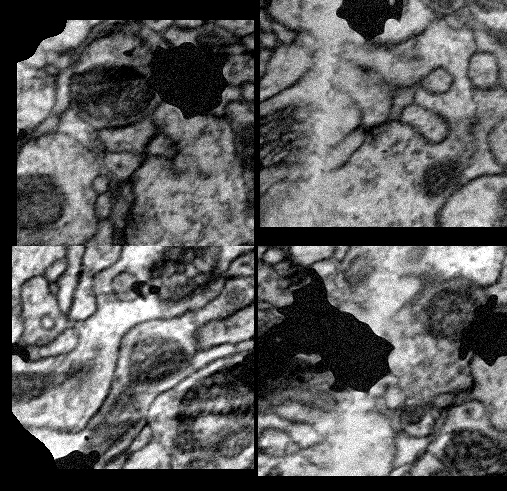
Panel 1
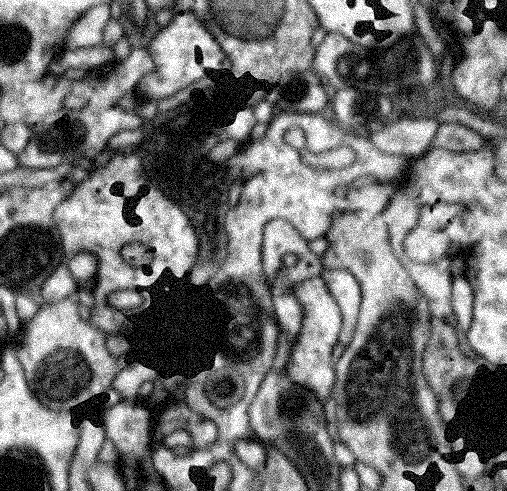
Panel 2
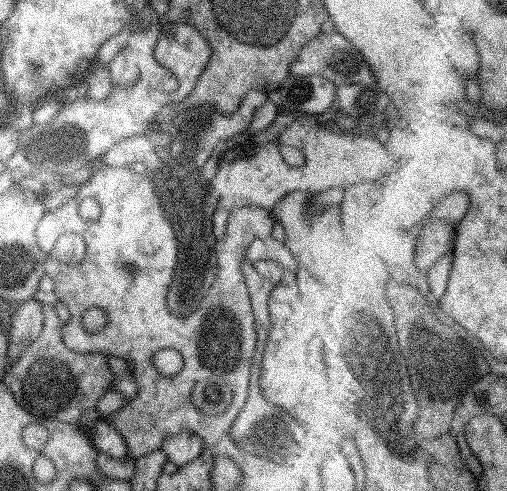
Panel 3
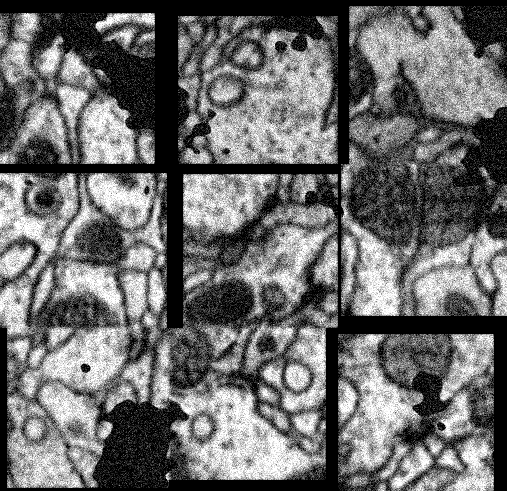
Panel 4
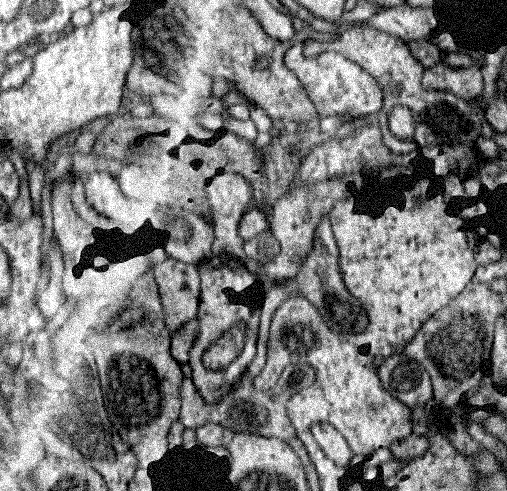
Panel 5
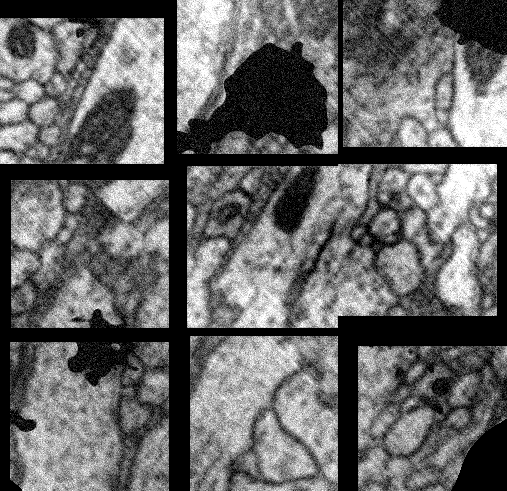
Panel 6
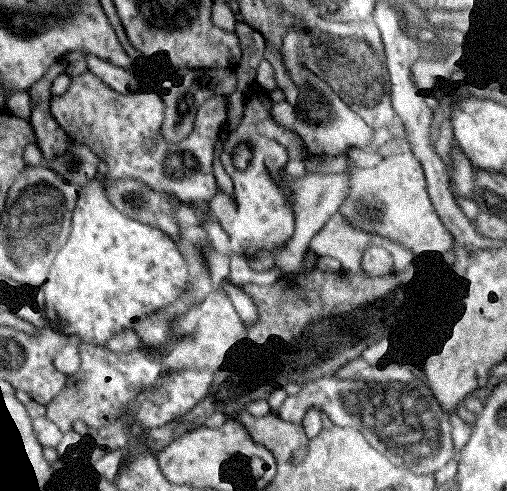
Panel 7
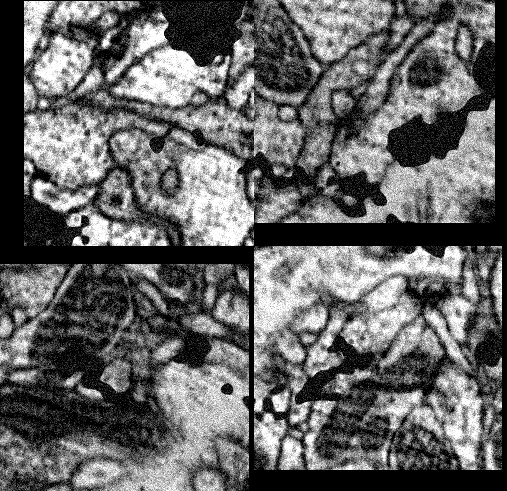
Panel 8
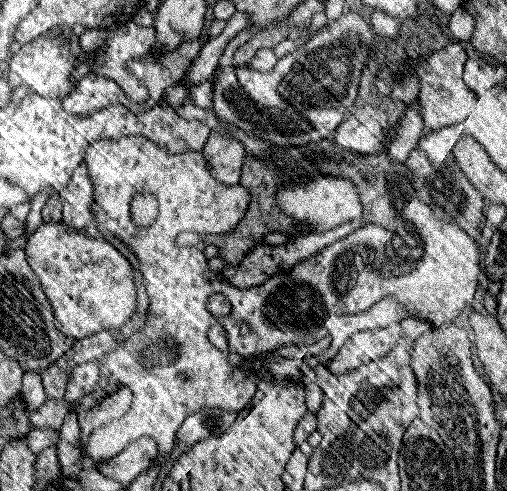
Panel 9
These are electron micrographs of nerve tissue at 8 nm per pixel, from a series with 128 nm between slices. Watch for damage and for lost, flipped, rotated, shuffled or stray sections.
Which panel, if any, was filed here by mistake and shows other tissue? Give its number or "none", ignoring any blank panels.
6

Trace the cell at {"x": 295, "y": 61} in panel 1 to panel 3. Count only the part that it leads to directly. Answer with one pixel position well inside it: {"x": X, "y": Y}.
{"x": 315, "y": 295}

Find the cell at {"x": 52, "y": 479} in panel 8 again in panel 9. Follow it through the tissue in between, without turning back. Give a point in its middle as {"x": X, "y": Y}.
{"x": 393, "y": 197}

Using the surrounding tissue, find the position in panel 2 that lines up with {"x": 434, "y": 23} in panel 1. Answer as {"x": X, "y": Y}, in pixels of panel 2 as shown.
{"x": 386, "y": 142}

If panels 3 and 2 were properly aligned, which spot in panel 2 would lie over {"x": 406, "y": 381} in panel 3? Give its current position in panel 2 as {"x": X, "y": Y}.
{"x": 430, "y": 409}

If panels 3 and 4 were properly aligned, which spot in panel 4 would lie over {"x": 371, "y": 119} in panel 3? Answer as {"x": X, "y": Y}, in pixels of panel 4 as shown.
{"x": 407, "y": 116}

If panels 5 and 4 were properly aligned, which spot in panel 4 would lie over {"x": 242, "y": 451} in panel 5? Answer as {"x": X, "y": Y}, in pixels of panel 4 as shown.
{"x": 100, "y": 272}

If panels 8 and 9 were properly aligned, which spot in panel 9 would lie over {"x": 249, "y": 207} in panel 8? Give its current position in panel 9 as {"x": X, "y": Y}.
{"x": 220, "y": 217}

